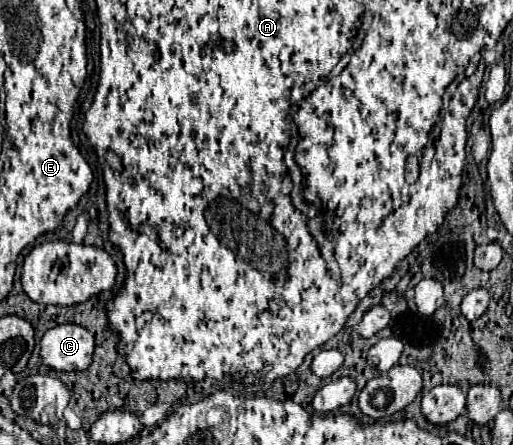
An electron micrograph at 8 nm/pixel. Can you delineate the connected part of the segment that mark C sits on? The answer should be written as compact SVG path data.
M61 324L47 330L39 340L39 358L59 372L85 370L91 364L95 340L77 324Z

